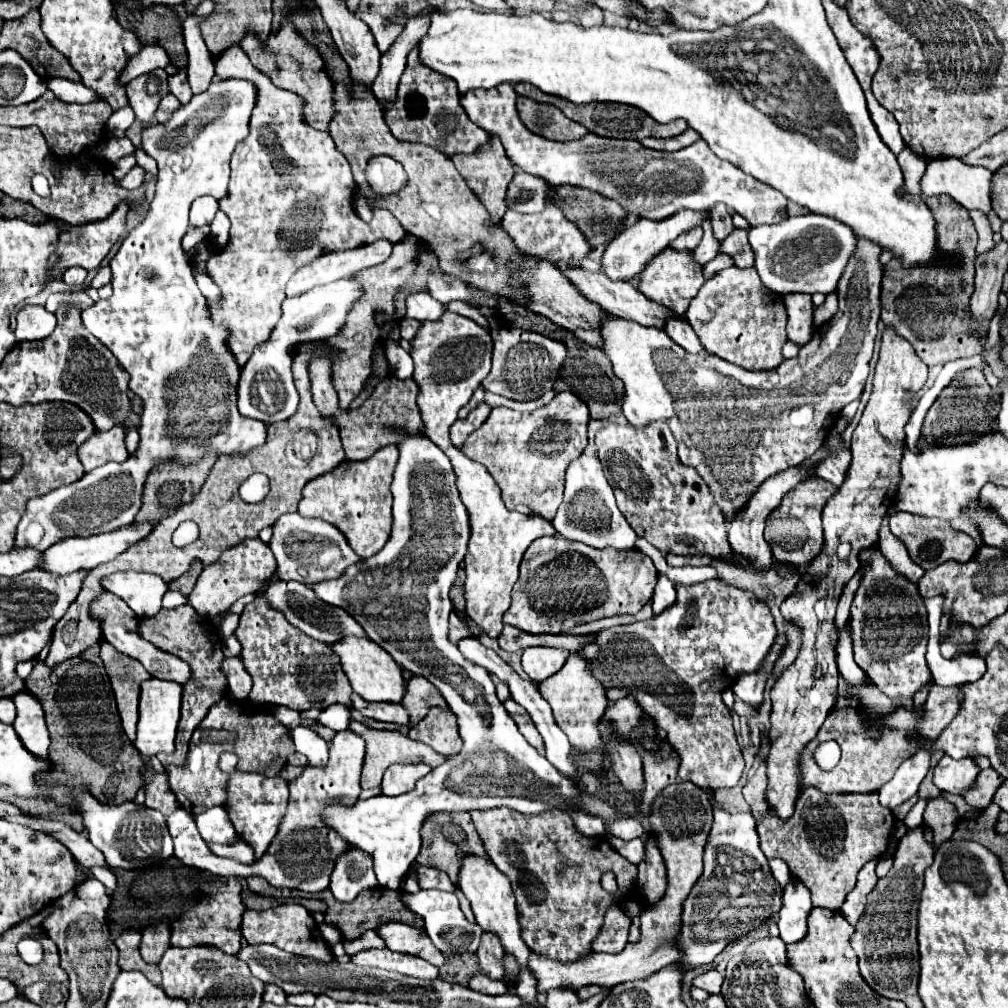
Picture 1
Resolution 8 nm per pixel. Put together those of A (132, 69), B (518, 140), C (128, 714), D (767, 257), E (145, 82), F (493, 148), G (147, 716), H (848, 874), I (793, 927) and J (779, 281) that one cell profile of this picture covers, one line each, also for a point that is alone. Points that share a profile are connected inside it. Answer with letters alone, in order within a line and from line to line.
A
B
C
D J
E
F
G
H
I

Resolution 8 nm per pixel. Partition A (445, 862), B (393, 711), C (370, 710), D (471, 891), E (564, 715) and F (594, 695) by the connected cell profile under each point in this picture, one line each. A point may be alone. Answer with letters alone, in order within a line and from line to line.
A
B C
D
E F

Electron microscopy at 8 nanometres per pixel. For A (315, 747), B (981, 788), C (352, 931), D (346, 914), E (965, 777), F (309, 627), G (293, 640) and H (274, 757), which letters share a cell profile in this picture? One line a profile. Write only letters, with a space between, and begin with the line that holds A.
A
B
C D
E
F
G
H

